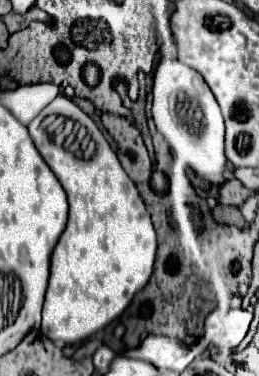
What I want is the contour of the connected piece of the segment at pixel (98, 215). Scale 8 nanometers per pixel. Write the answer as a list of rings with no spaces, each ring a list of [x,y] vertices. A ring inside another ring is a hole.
[[[56,96],[56,100],[28,124],[40,156],[60,180],[70,204],[66,230],[52,252],[50,284],[42,310],[42,334],[60,344],[80,342],[116,320],[128,308],[134,294],[150,280],[156,258],[156,234],[150,214],[134,182],[122,170],[116,152],[110,148],[104,134],[98,136],[94,126],[92,118],[66,96]],[[50,112],[84,120],[86,128],[90,128],[90,136],[94,136],[98,144],[94,160],[74,160],[70,152],[62,152],[62,148],[54,148],[54,144],[46,140],[42,120],[50,116]]]

